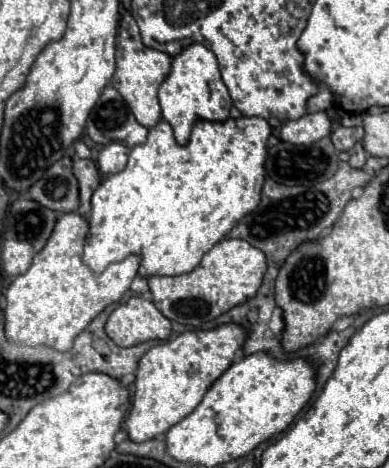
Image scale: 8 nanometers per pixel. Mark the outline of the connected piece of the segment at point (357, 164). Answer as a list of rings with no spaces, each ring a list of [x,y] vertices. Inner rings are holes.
[[[358,142],[350,152],[350,160],[348,160],[348,164],[352,166],[352,168],[362,168],[364,164],[366,164],[366,152],[364,152],[364,148],[362,148],[362,144]]]

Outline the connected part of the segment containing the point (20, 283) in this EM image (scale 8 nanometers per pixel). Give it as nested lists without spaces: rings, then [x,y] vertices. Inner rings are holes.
[[[78,212],[58,218],[56,228],[46,246],[34,256],[26,274],[12,280],[6,292],[4,332],[8,342],[22,346],[48,346],[58,352],[68,352],[74,338],[112,302],[118,302],[130,288],[138,272],[140,258],[128,256],[122,262],[110,264],[100,276],[82,264],[82,248],[88,232],[88,222]]]

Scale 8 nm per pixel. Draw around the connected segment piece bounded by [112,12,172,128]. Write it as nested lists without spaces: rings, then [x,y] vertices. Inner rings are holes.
[[[126,12],[120,20],[120,28],[118,28],[118,40],[116,40],[116,72],[112,78],[112,86],[122,94],[122,98],[128,102],[130,110],[134,112],[136,120],[146,126],[152,128],[160,122],[162,118],[162,110],[158,104],[158,88],[164,82],[164,78],[170,72],[170,56],[158,50],[150,50],[142,44],[140,40],[140,32],[136,26],[136,20],[132,18],[130,12]]]

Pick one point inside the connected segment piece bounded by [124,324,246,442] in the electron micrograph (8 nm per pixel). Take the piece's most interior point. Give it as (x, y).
(171, 379)

